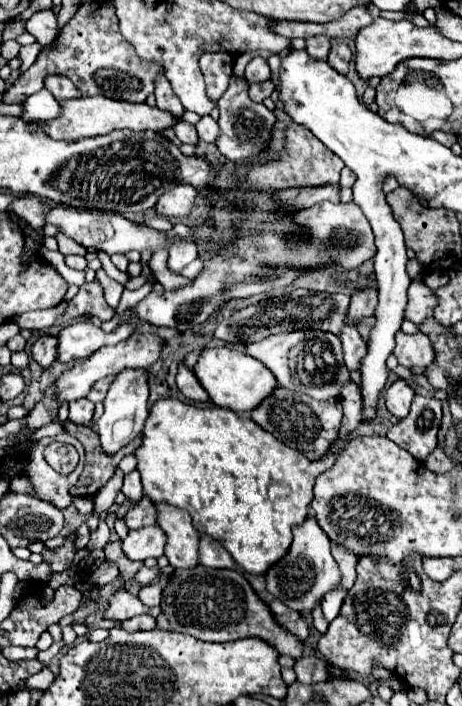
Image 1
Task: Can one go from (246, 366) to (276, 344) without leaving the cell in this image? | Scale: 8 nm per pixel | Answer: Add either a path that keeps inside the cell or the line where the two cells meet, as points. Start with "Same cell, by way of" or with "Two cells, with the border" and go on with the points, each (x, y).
Two cells, with the border (240, 346), (244, 353), (258, 358), (258, 361), (262, 361), (274, 373), (279, 386)

